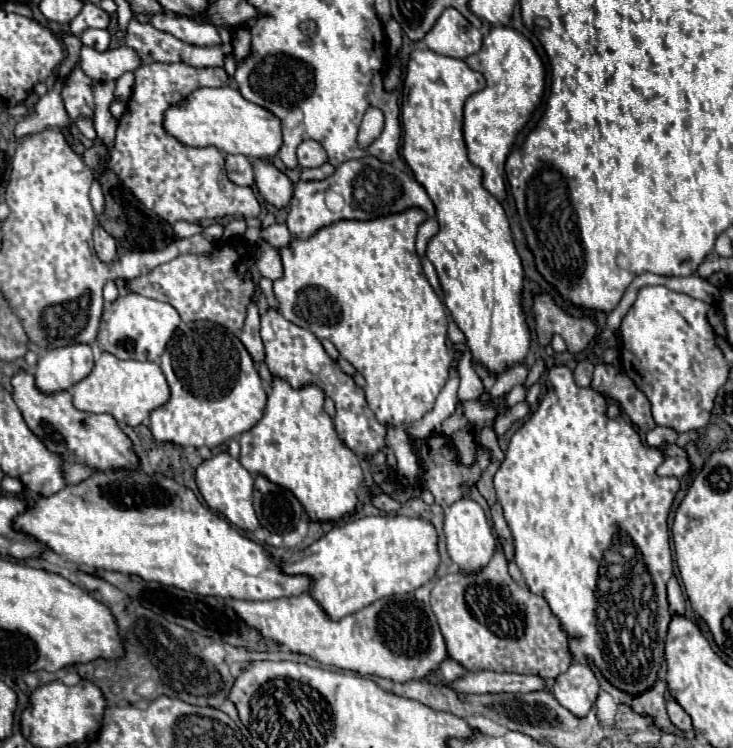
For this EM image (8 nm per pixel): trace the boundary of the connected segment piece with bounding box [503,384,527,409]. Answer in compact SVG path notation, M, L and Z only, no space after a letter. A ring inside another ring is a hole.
M524 385L515 386L504 398L504 408L508 409L525 399L527 389Z

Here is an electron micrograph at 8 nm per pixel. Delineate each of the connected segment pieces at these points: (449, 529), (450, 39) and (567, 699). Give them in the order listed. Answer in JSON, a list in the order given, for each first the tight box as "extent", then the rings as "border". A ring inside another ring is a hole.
[{"extent":[444,498,496,572],"border":[[[470,498],[456,500],[450,506],[450,510],[446,512],[446,518],[444,518],[444,534],[446,534],[446,546],[448,546],[450,558],[464,572],[474,572],[474,570],[482,568],[482,564],[488,564],[488,560],[494,552],[494,546],[496,546],[496,540],[492,536],[492,528],[486,520],[482,506]]]},{"extent":[424,8,482,58],"border":[[[446,8],[436,20],[434,28],[424,36],[424,42],[438,54],[468,58],[480,50],[482,34],[456,8]]]},{"extent":[552,664,600,716],"border":[[[572,664],[556,678],[552,688],[556,700],[576,716],[588,714],[598,696],[598,690],[600,684],[588,664]]]}]

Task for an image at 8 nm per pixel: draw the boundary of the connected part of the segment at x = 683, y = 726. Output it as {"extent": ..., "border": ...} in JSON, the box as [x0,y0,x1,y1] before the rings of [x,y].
{"extent":[666,700,692,732],"border":[[[668,700],[668,702],[666,702],[666,708],[668,708],[668,716],[670,716],[672,724],[674,724],[678,730],[682,730],[682,732],[692,730],[692,720],[690,720],[690,716],[686,714],[686,710],[684,710],[676,700]]]}

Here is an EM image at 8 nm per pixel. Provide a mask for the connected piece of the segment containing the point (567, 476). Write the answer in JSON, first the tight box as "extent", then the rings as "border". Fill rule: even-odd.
{"extent":[494,366,680,694],"border":[[[552,366],[548,368],[548,392],[544,394],[542,402],[538,404],[538,410],[532,412],[532,416],[512,434],[506,458],[500,464],[496,476],[494,476],[494,488],[496,496],[504,508],[504,518],[512,530],[514,538],[514,548],[516,548],[516,564],[528,584],[528,588],[534,594],[540,594],[548,600],[552,612],[560,618],[562,626],[566,628],[570,636],[570,650],[574,658],[588,656],[594,660],[594,664],[602,670],[602,674],[620,690],[638,694],[646,688],[650,688],[656,678],[658,678],[658,666],[664,664],[664,640],[666,640],[666,628],[670,622],[670,610],[668,610],[668,600],[666,600],[666,582],[672,576],[672,554],[670,554],[670,540],[668,540],[668,512],[672,506],[672,500],[680,488],[680,480],[676,478],[660,478],[656,474],[656,468],[664,460],[664,452],[652,446],[644,446],[640,434],[636,432],[634,424],[626,416],[618,418],[608,418],[606,408],[608,402],[606,398],[596,392],[596,390],[582,390],[574,382],[574,374],[568,366]],[[602,574],[602,592],[598,590],[598,580]]]}

